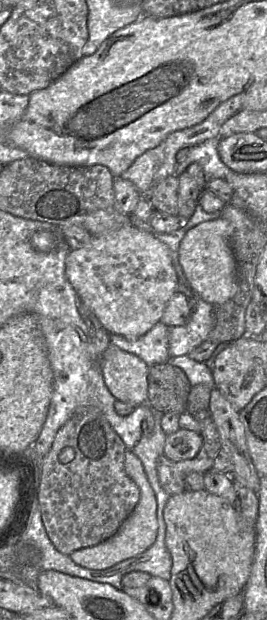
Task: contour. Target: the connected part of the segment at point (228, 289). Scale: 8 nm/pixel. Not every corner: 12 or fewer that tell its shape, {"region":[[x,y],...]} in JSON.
{"region":[[231,224],[189,229],[179,261],[192,290],[213,306],[237,291]]}

